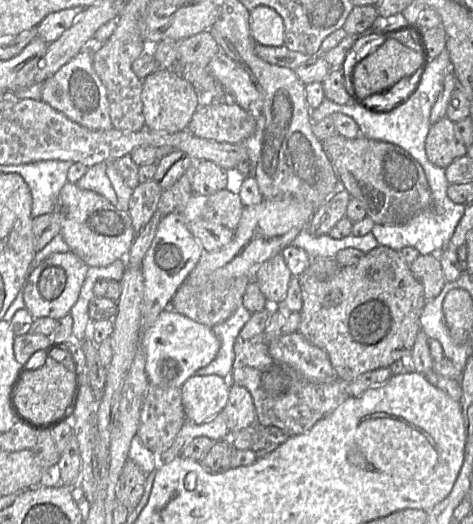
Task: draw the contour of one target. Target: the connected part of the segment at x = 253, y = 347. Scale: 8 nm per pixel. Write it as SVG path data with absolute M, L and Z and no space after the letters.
M273 305L253 313L239 332L233 346L234 360L229 382L246 388L252 396L256 424L275 426L295 436L307 432L320 419L334 411L348 397L347 384L340 379L317 383L302 377L290 366L274 360L265 340L265 327Z

